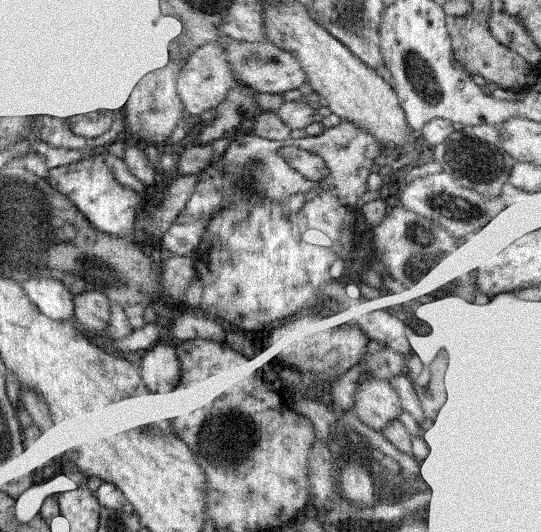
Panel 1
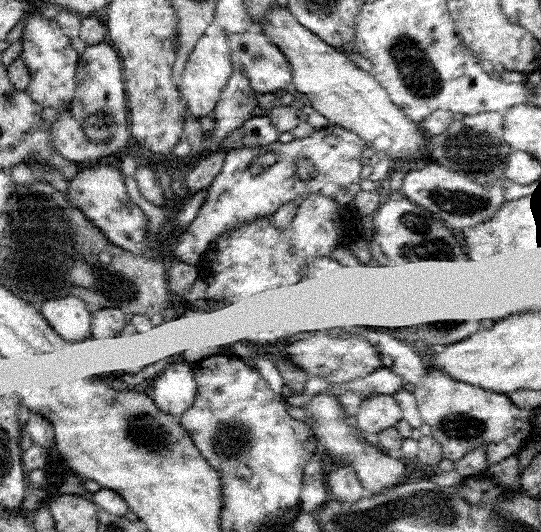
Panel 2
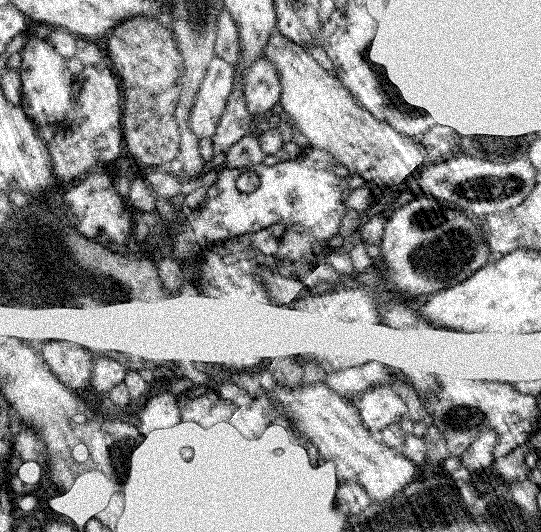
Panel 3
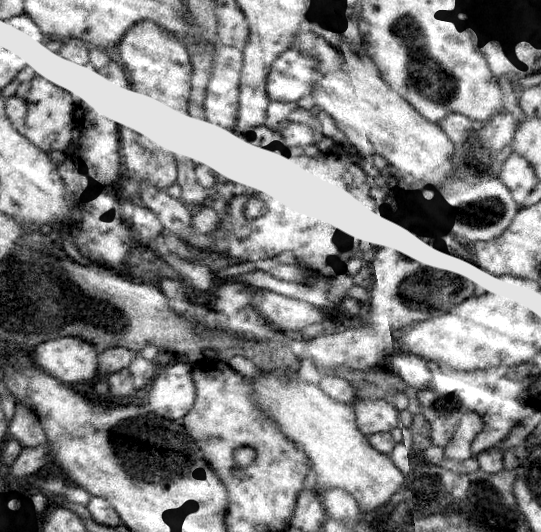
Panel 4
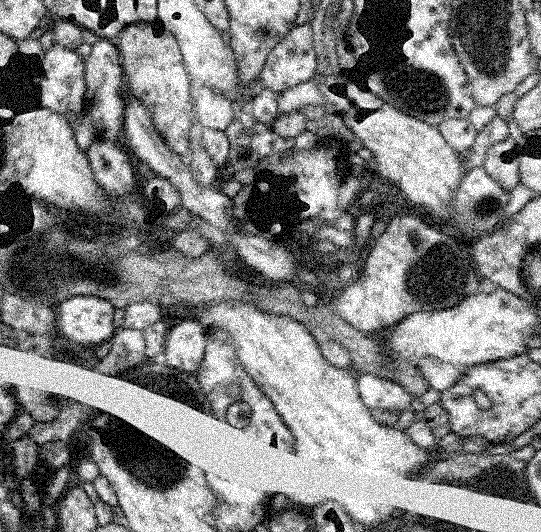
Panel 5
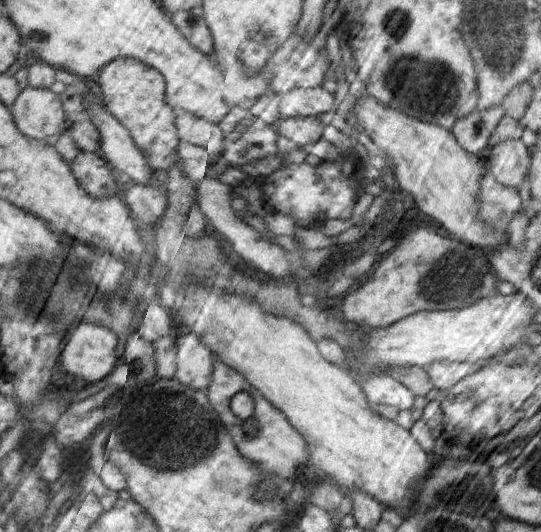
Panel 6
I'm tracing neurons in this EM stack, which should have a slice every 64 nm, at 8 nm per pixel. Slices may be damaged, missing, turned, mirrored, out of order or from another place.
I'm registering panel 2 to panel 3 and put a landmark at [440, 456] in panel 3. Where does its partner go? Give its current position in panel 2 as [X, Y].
[434, 461]

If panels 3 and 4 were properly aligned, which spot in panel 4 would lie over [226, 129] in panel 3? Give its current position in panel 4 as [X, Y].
[243, 119]

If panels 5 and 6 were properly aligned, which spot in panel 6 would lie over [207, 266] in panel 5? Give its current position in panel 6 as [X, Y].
[204, 260]

